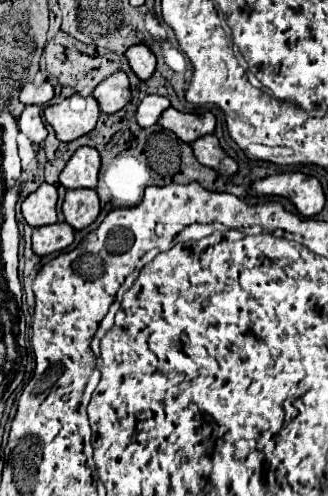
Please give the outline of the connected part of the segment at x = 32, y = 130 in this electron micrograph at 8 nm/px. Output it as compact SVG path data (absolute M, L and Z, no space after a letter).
M27 106L19 118L19 130L33 142L41 144L47 138L47 128L41 120L41 108L39 106Z

